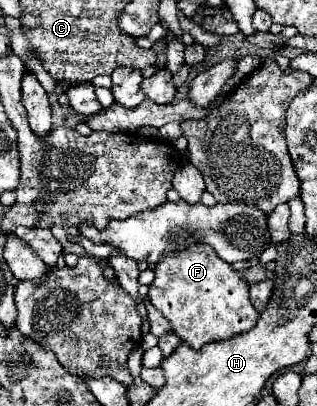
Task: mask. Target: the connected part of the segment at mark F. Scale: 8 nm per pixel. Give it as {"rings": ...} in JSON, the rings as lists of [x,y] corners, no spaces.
{"rings":[[[191,246],[177,254],[163,256],[155,266],[149,300],[169,320],[173,332],[193,350],[247,332],[259,320],[259,312],[249,302],[249,286],[231,264],[223,262],[215,250],[211,250],[211,246]]]}

